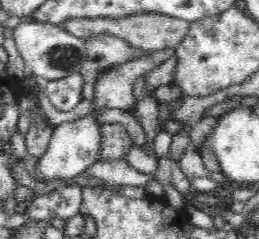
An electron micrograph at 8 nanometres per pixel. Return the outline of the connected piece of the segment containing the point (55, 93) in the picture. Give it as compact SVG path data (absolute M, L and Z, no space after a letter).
M70 73L60 80L50 80L45 83L50 102L60 112L70 112L82 102L82 88L84 88L84 79L80 73Z

